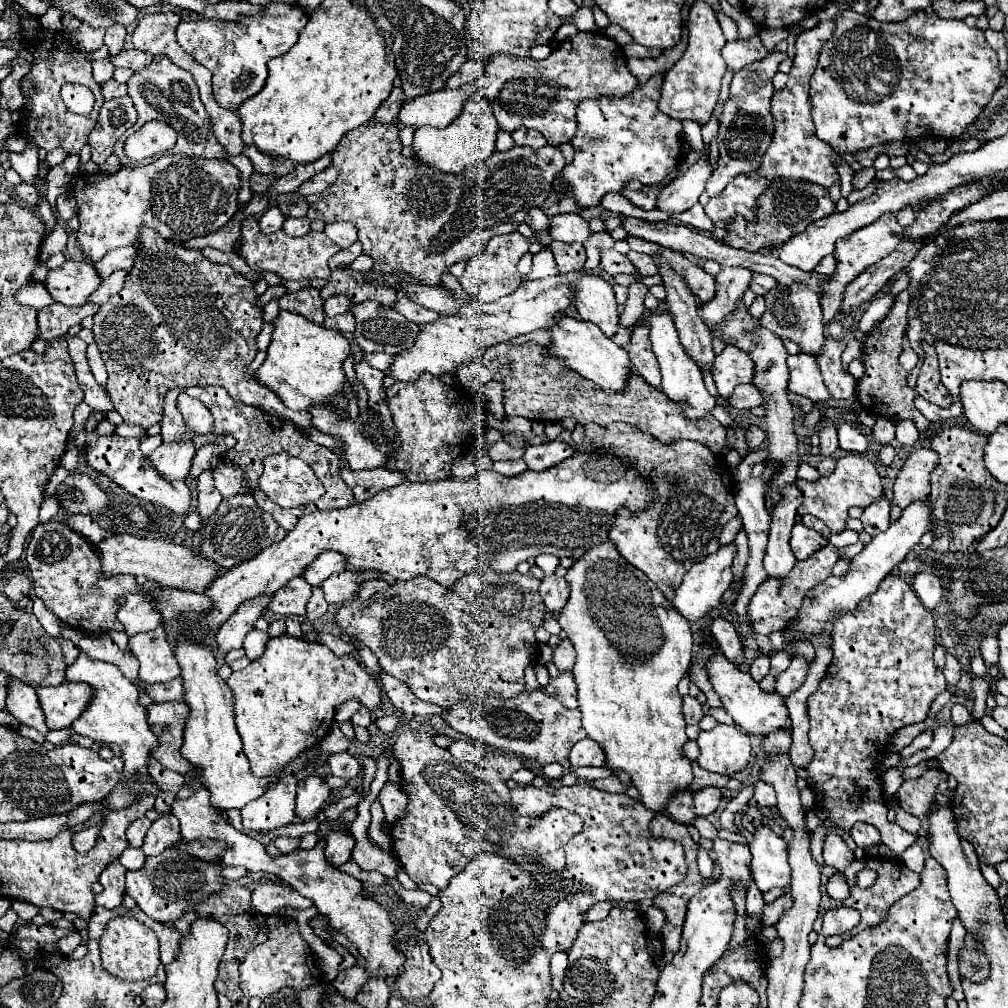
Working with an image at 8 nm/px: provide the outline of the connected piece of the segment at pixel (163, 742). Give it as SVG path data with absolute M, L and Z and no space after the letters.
M155 702L147 708L147 724L157 736L159 746L151 750L151 756L165 768L179 774L191 772L191 764L179 754L183 740L183 726L187 720L185 702Z

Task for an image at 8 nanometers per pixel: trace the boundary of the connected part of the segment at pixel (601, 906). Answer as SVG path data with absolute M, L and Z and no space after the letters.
M605 900L605 902L597 902L589 912L585 912L585 920L589 922L593 922L593 920L603 920L603 918L607 918L607 914L611 912L611 902L609 900Z

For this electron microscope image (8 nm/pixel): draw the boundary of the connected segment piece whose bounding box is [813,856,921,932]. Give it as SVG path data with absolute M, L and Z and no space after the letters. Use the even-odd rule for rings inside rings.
M865 856L865 858L861 858L861 860L853 860L847 868L845 868L845 876L847 876L847 882L849 882L849 886L851 886L851 896L847 898L847 900L843 900L843 902L837 902L837 900L831 900L829 896L827 896L827 892L825 892L825 884L827 884L827 878L831 876L831 874L835 874L835 870L831 870L831 866L825 866L823 868L823 872L821 872L821 908L819 908L819 916L817 916L817 920L815 920L815 924L813 924L813 930L815 932L819 932L821 930L821 920L823 920L823 914L827 912L827 910L831 910L831 908L837 908L837 906L847 906L847 908L855 908L855 910L859 910L861 912L861 922L859 922L859 926L855 926L853 930L855 932L861 932L861 930L865 930L865 928L871 928L871 926L877 926L877 924L881 924L881 922L885 922L885 918L887 918L887 912L889 912L889 908L899 900L899 898L903 898L905 894L909 894L911 890L915 890L917 886L919 886L919 874L915 874L915 872L911 872L901 860L889 860L889 858L881 858L881 856L877 856L877 858L873 858L873 856ZM863 868L869 868L869 870L875 870L877 872L877 880L875 880L875 884L873 886L869 886L869 888L859 888L857 886L857 874L863 870Z

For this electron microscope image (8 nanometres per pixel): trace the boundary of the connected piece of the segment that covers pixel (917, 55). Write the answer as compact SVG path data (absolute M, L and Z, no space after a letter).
M855 10L839 12L835 38L821 50L819 66L811 76L809 96L815 136L841 156L891 140L957 138L991 102L999 82L997 52L987 44L981 30L969 28L963 20L943 20L937 14L917 10L903 22L881 24Z

